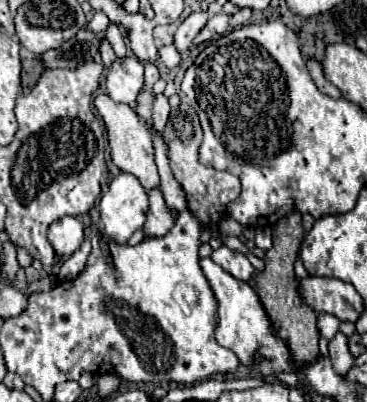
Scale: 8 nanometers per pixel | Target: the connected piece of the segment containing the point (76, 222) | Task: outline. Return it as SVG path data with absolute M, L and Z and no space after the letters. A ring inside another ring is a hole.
M62 217L50 225L48 239L60 257L70 257L76 249L80 249L84 237L82 231L84 225L78 217Z

